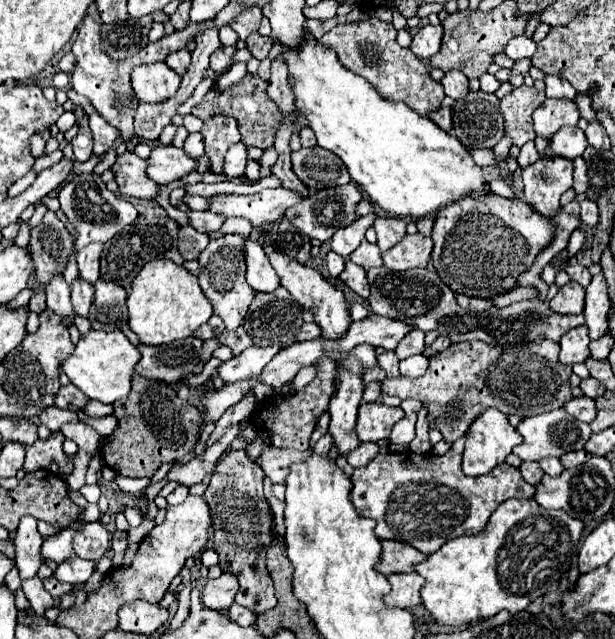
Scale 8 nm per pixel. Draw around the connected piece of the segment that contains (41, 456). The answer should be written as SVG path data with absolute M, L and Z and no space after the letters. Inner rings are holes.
M53 432L47 440L37 438L31 446L27 446L27 458L25 458L25 472L33 472L35 468L47 468L51 462L59 464L59 474L71 472L73 460L65 456L63 452L63 440L65 436L61 432Z

